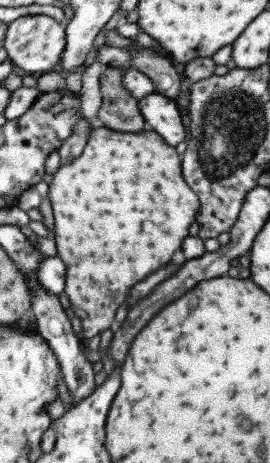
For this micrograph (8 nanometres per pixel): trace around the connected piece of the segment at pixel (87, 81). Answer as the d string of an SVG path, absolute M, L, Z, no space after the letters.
M97 60L87 66L82 73L81 87L77 91L80 99L80 113L90 121L90 131L98 124L96 115L101 101L98 77L103 73L104 67Z

